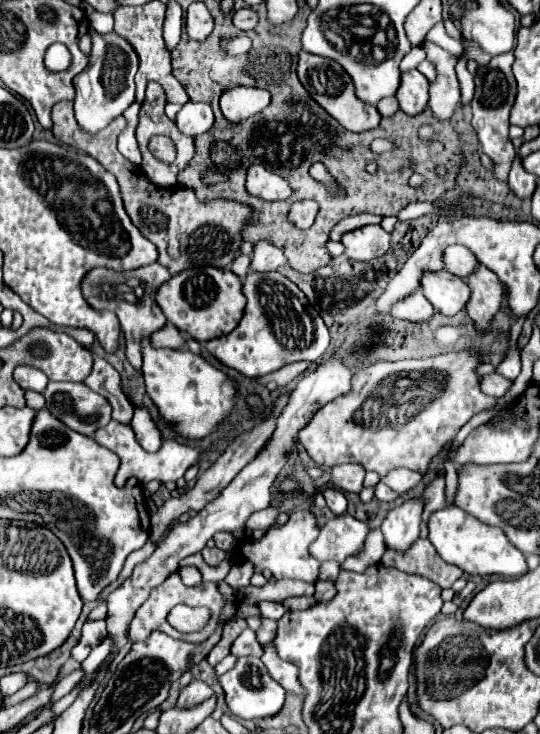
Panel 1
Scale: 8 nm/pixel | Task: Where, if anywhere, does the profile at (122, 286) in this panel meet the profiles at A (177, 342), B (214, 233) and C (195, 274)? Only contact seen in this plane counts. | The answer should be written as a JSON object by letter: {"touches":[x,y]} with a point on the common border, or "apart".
{"A":{"touches":[157,330]},"B":{"touches":[165,267]},"C":{"touches":[157,300]}}

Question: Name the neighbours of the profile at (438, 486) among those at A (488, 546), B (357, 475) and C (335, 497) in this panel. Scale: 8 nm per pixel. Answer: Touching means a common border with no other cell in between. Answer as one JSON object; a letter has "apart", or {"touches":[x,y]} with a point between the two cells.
{"A":{"touches":[430,515]},"B":"apart","C":"apart"}

